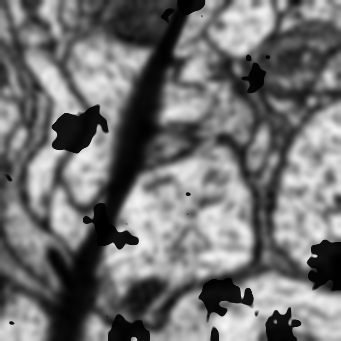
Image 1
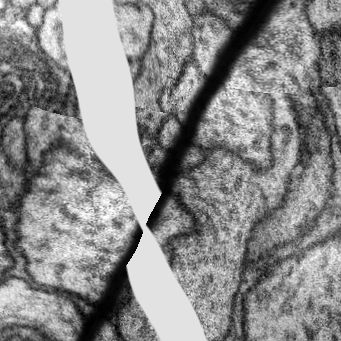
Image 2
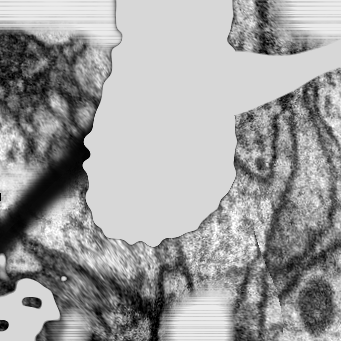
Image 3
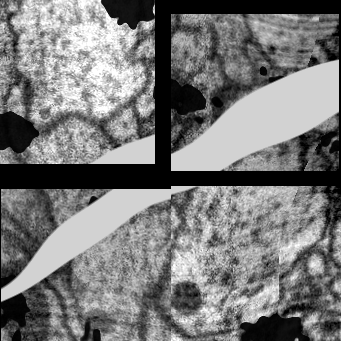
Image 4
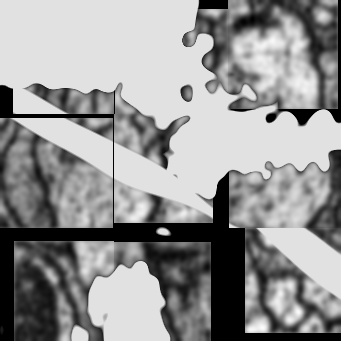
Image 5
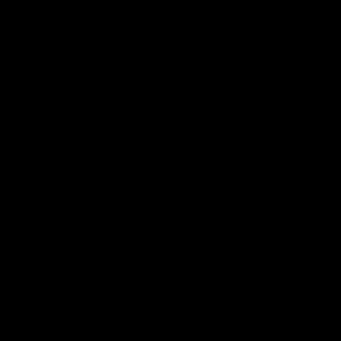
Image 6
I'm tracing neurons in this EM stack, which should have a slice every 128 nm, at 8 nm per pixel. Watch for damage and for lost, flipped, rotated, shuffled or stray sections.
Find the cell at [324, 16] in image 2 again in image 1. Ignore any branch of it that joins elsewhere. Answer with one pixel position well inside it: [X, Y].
[36, 48]

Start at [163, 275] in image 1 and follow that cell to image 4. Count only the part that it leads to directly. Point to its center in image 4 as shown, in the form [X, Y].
[250, 244]

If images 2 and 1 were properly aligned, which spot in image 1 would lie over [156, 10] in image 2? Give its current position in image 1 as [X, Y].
[208, 12]

